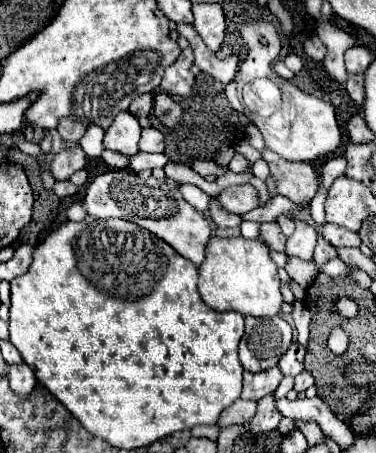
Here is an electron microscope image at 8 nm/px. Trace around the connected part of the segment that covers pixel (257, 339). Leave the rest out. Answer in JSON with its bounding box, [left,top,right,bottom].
[240,317,292,373]

